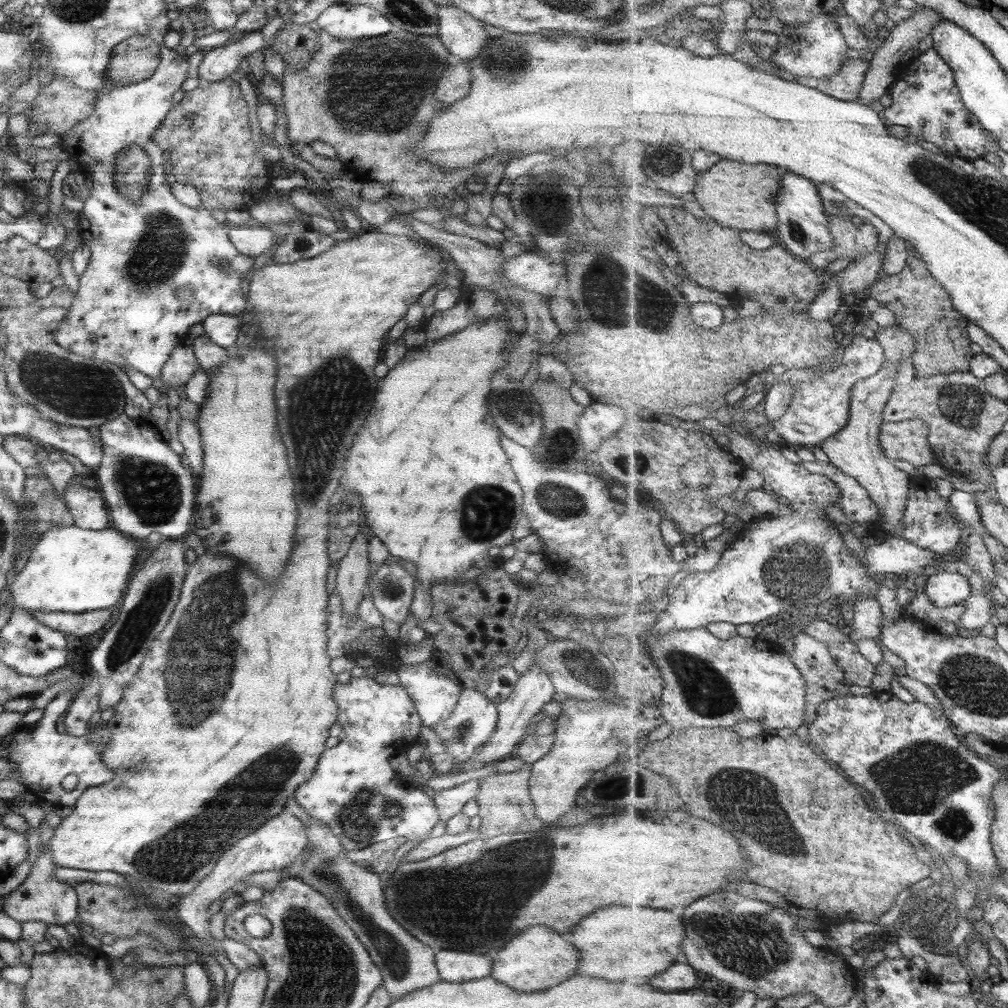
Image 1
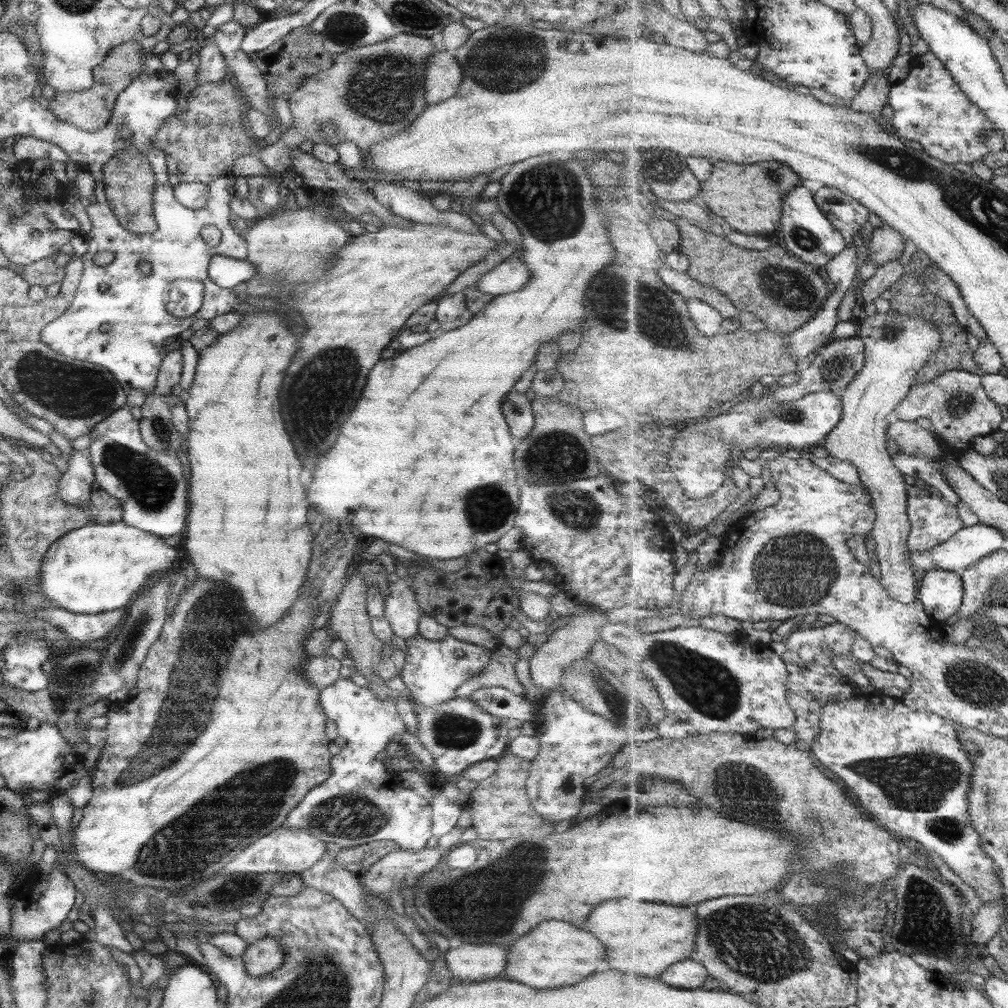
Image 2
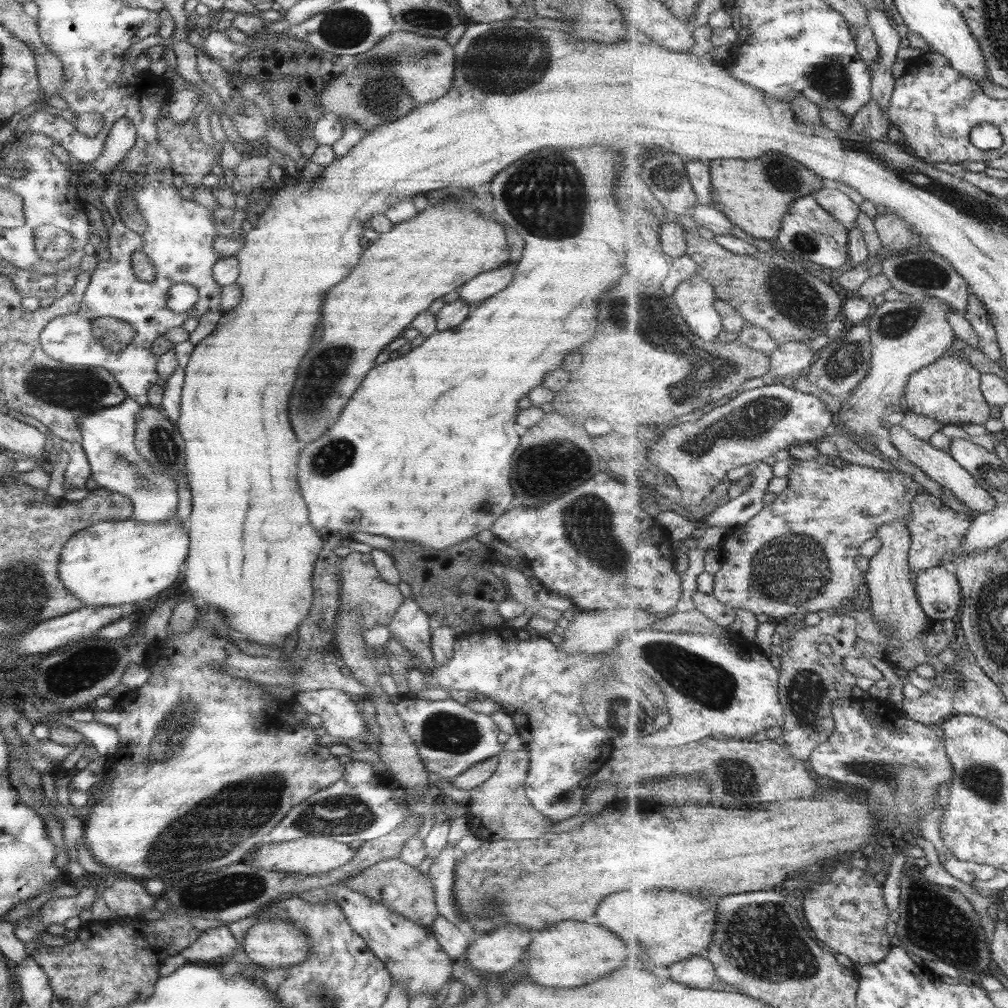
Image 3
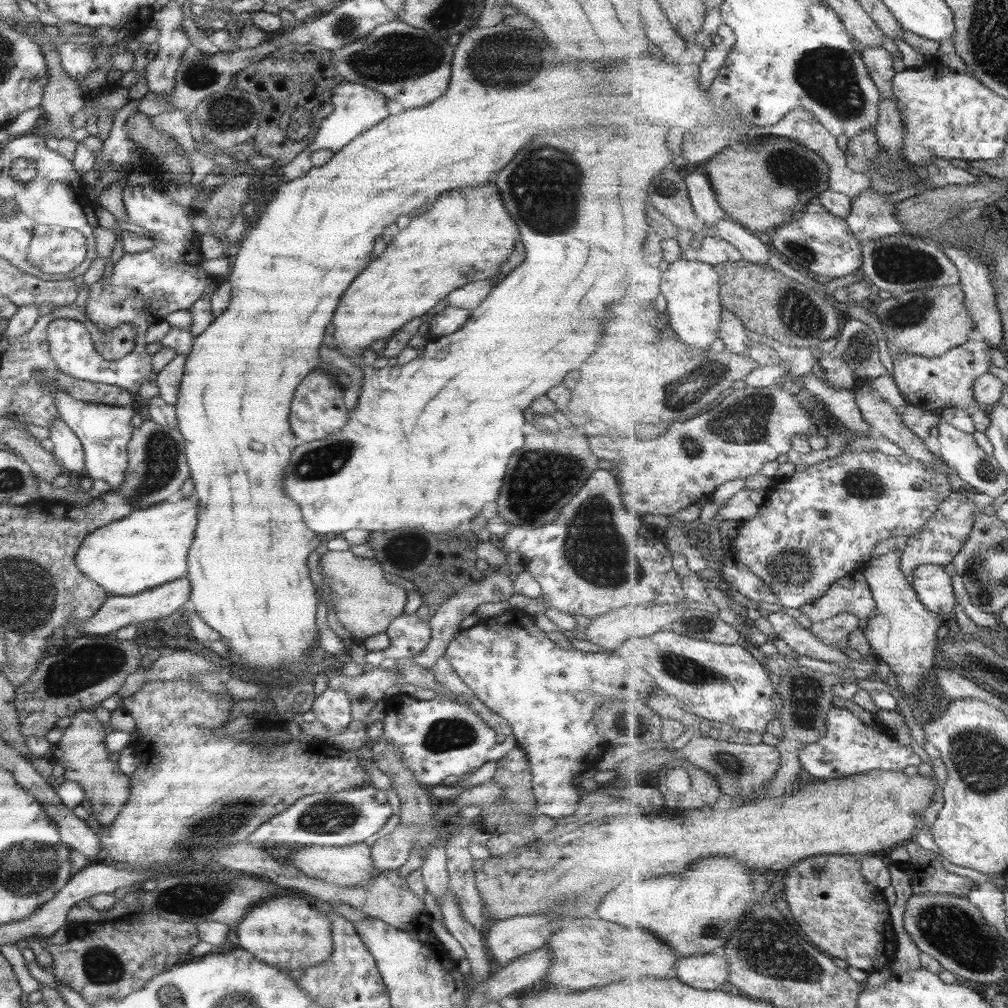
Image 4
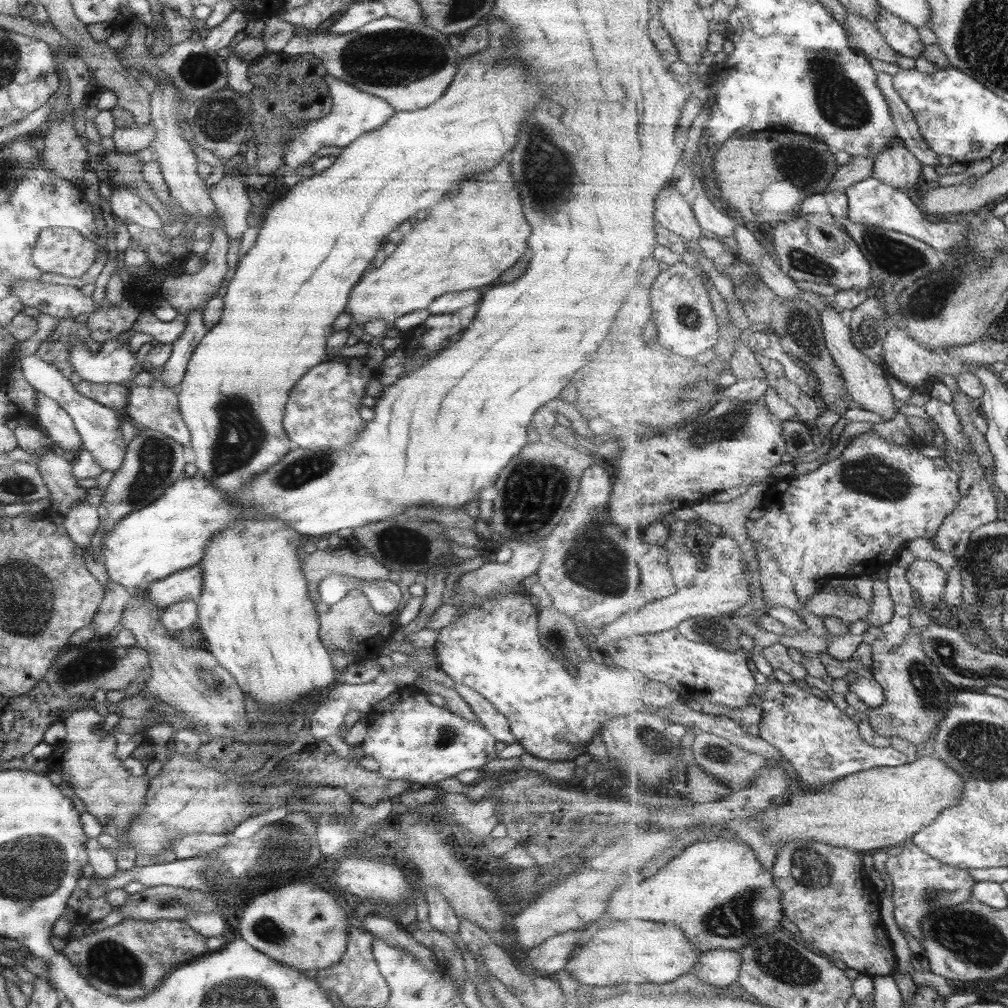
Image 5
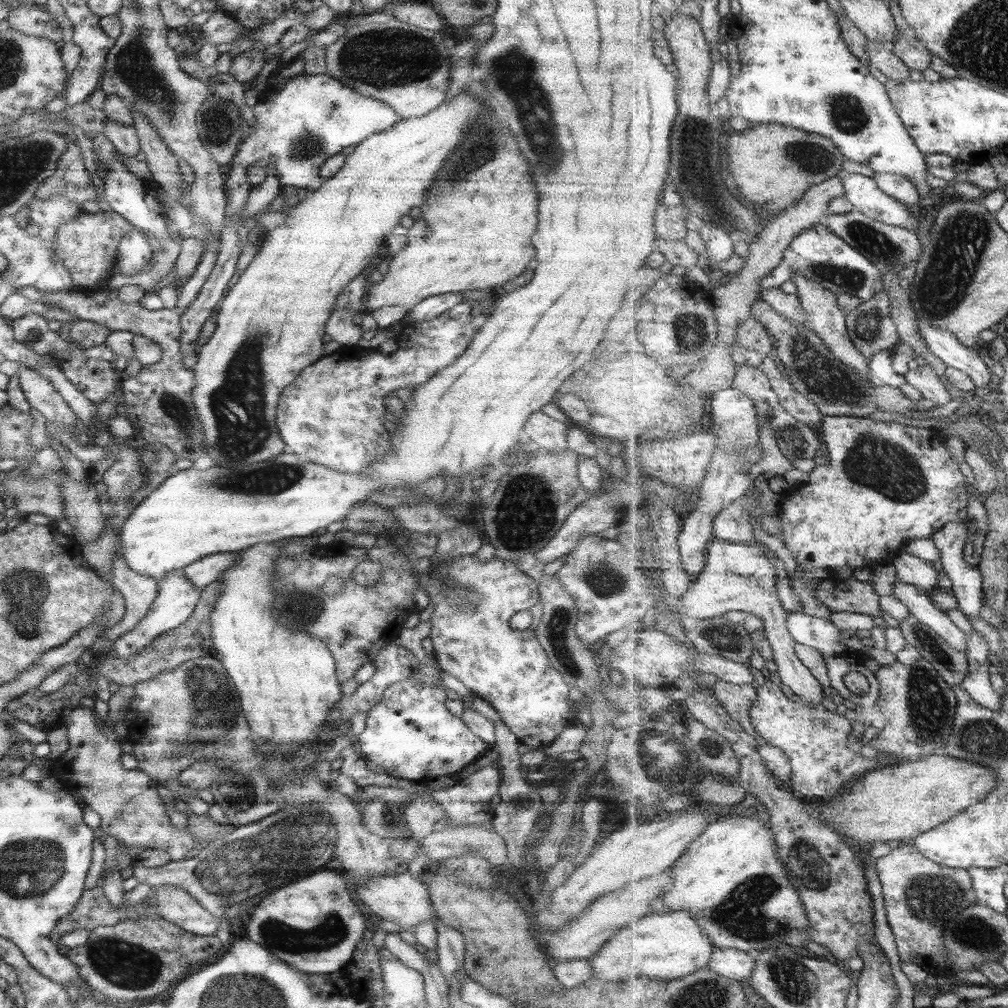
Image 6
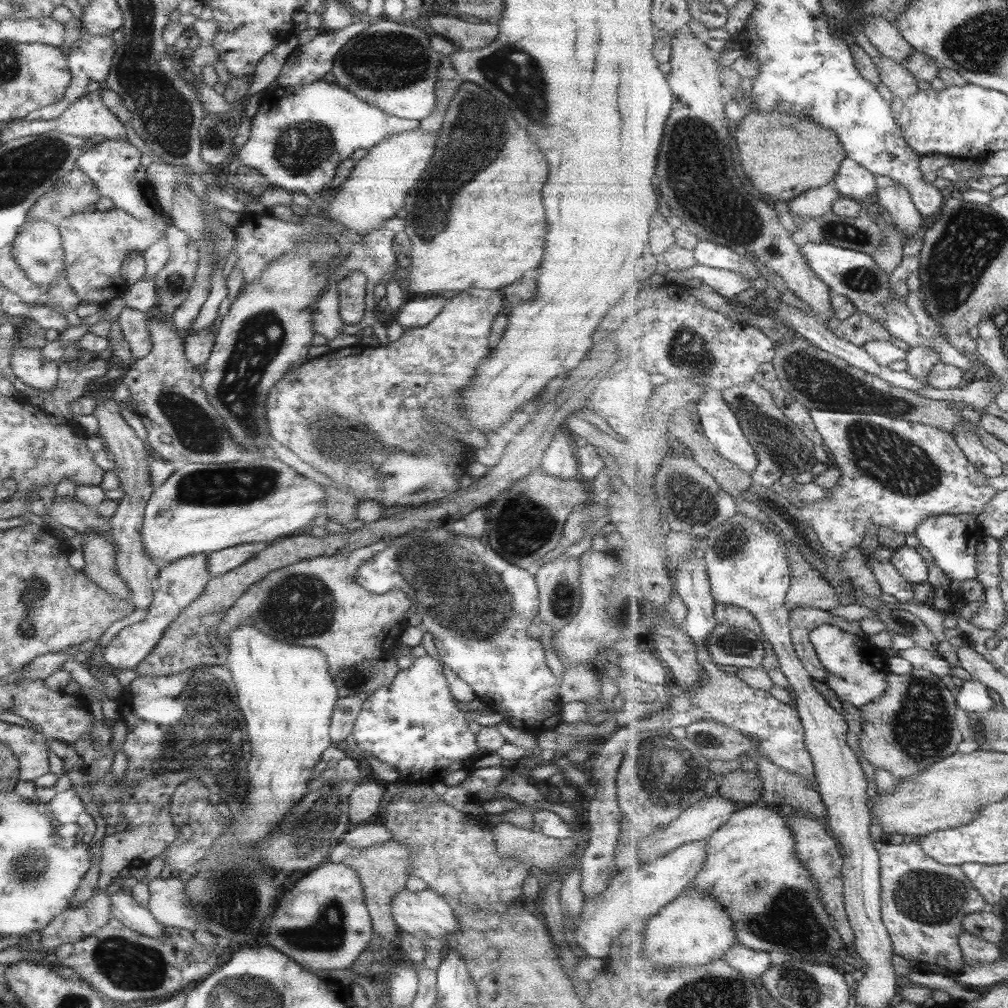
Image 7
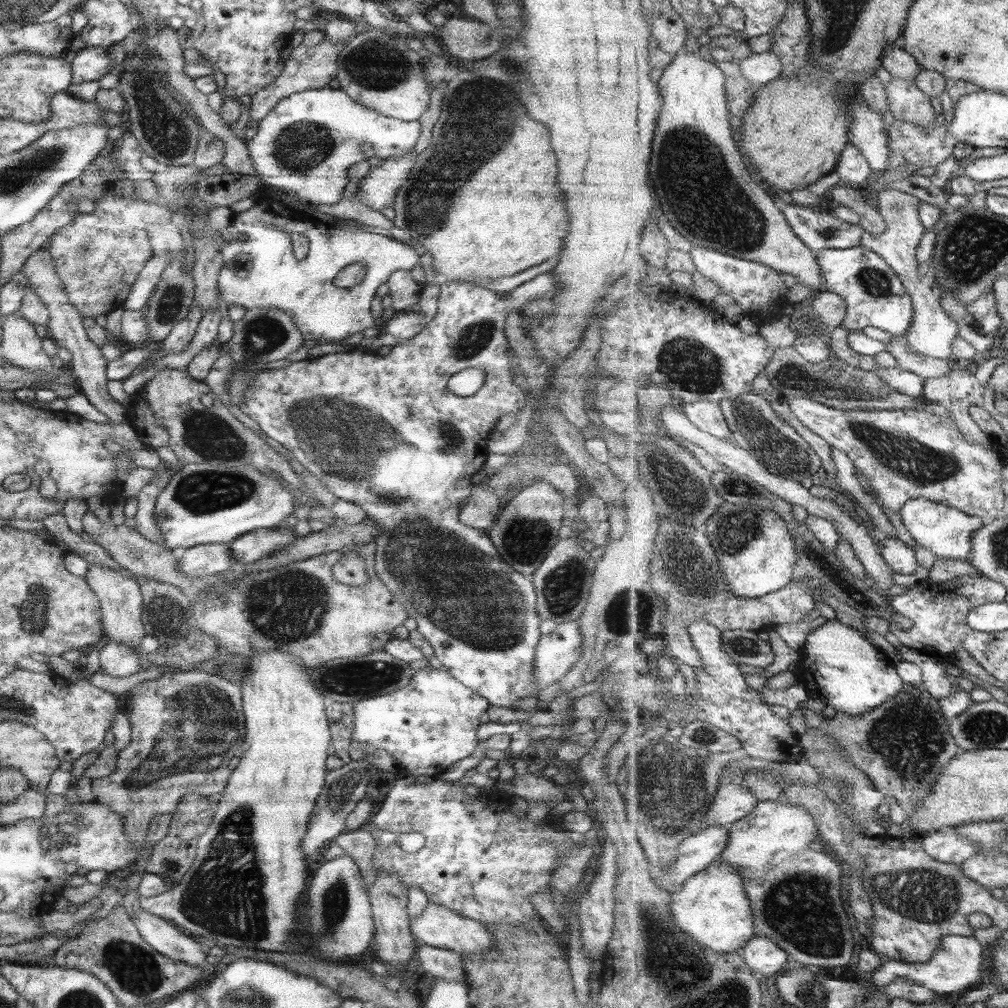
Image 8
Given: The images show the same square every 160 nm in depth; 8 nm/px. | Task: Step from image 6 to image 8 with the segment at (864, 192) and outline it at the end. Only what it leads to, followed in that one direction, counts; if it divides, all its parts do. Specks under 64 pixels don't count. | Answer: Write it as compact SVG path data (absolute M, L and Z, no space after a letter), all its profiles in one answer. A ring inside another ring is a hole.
M853 143L847 145L841 153L836 170L840 181L860 189L863 189L876 175L870 162L864 157L863 151Z

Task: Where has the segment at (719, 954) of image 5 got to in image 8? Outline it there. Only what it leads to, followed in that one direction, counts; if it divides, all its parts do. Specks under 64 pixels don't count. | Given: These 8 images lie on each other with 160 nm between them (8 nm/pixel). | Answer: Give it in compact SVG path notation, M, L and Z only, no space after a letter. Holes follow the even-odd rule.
M756 936L740 953L747 966L762 978L777 976L791 960L789 954L767 936Z

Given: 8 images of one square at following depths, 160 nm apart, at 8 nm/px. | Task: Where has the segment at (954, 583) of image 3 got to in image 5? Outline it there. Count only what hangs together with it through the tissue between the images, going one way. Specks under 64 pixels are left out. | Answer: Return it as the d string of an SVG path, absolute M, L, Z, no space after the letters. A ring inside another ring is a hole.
M915 559L906 577L910 583L910 589L920 603L933 607L943 600L945 586L947 586L947 571L941 568L937 562Z

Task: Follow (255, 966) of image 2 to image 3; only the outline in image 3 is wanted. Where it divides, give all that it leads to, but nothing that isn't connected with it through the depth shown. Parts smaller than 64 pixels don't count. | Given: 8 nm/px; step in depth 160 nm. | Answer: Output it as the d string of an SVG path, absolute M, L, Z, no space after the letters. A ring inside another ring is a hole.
M269 917L261 919L247 928L243 944L246 958L248 958L257 968L262 967L265 970L287 968L290 965L297 965L309 955L309 946L307 946L307 936L305 931L295 928L293 923L279 917Z

